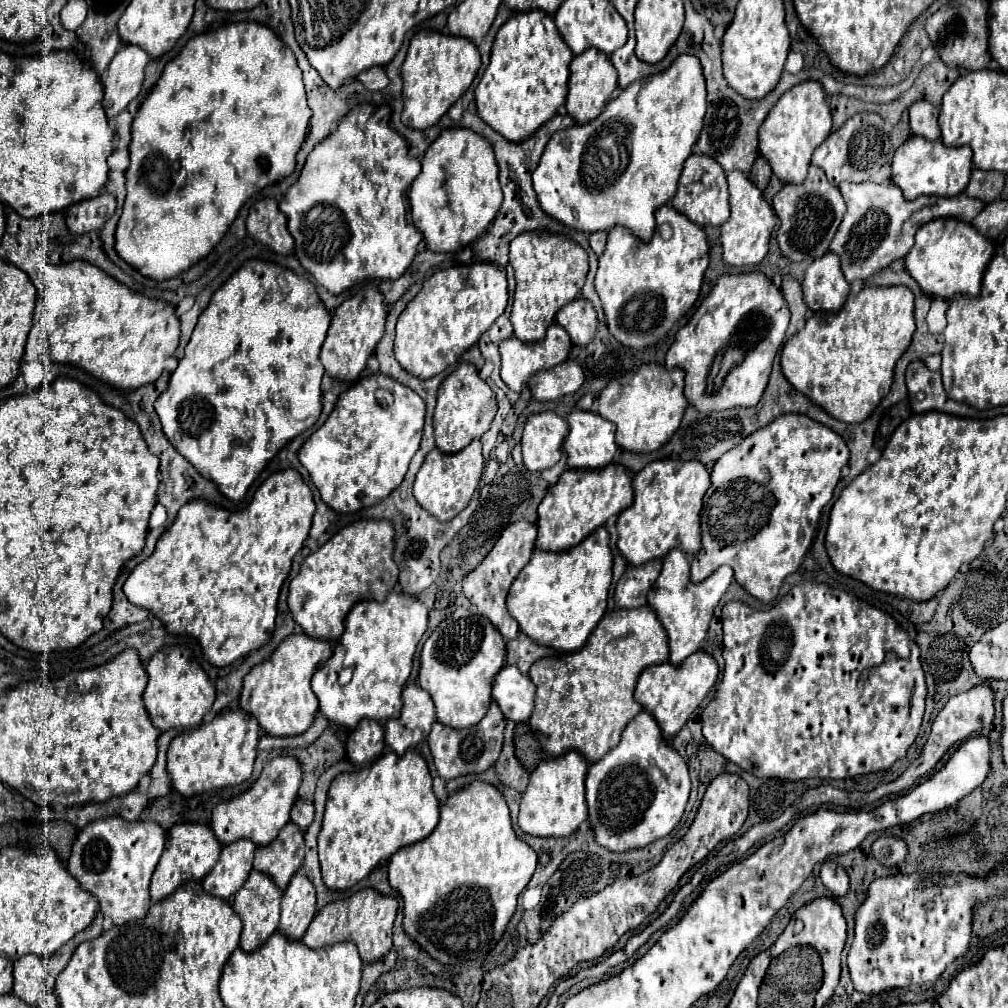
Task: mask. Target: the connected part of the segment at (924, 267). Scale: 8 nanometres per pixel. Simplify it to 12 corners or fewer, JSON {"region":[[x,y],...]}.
{"region":[[972,224],[918,230],[906,270],[932,298],[978,296],[994,244]]}

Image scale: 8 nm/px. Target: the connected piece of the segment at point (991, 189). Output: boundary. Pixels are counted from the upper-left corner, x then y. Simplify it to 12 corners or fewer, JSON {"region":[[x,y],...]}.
{"region":[[972,170],[966,194],[982,202],[1000,198],[1006,174]]}

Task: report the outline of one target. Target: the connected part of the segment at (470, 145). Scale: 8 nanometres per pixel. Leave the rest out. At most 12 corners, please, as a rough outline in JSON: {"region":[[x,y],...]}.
{"region":[[442,130],[412,182],[432,252],[476,242],[502,204],[486,138]]}

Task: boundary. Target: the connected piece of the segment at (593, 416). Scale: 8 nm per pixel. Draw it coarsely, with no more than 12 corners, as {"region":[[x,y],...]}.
{"region":[[590,410],[568,416],[568,466],[600,470],[618,450],[616,426]]}

